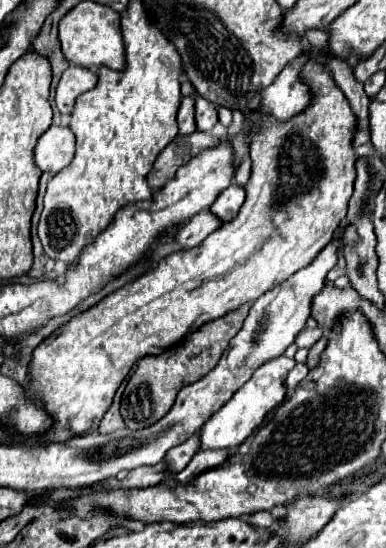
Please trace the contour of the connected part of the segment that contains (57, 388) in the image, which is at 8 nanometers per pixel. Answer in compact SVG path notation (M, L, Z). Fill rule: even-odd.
M308 58L300 80L310 88L312 94L312 100L304 112L286 122L272 120L272 116L264 114L260 114L260 120L252 120L252 176L246 184L246 202L242 204L238 216L228 224L222 224L200 246L162 258L154 270L108 294L96 306L80 312L68 324L64 324L60 328L62 332L38 344L32 354L28 388L32 388L32 394L44 400L44 408L54 418L54 428L44 440L68 440L68 436L94 432L102 416L108 412L118 386L144 354L160 354L180 342L186 334L198 330L202 324L232 312L246 302L254 302L264 292L308 266L334 238L336 228L340 228L346 216L356 180L358 156L352 148L356 116L352 116L352 108L344 92L336 88L332 74L320 60Z

